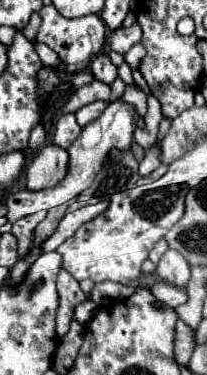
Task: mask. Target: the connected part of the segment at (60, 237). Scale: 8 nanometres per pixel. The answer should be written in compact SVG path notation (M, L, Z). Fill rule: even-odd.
M101 201L101 203L95 203L95 205L85 205L85 207L81 207L81 209L77 209L77 211L73 211L73 213L67 213L63 219L61 219L61 223L59 223L59 227L57 227L57 231L41 245L41 249L47 253L47 251L55 251L65 239L69 239L83 223L87 223L87 221L91 221L91 219L95 219L99 213L103 213L105 209L107 209L107 201Z

